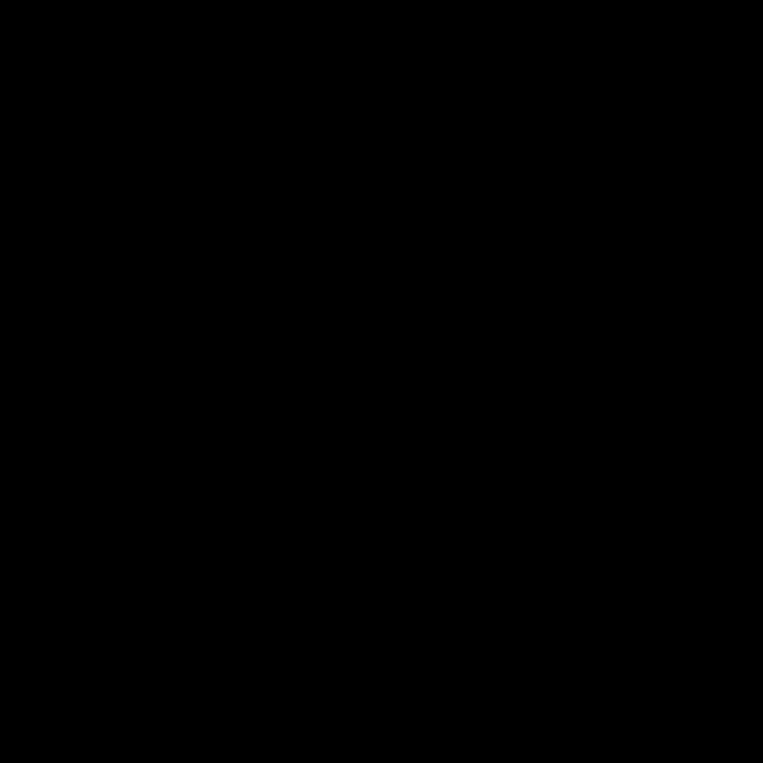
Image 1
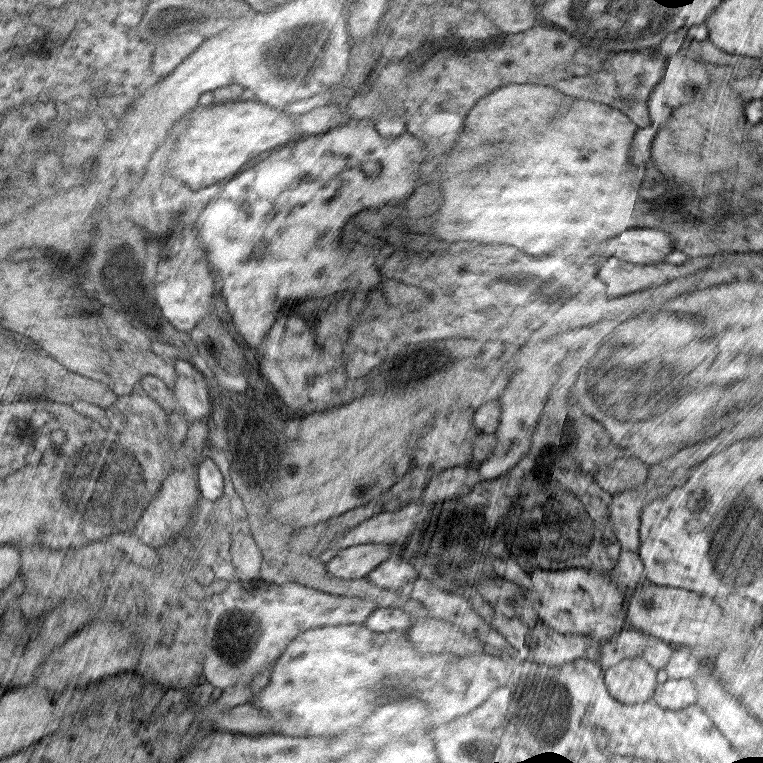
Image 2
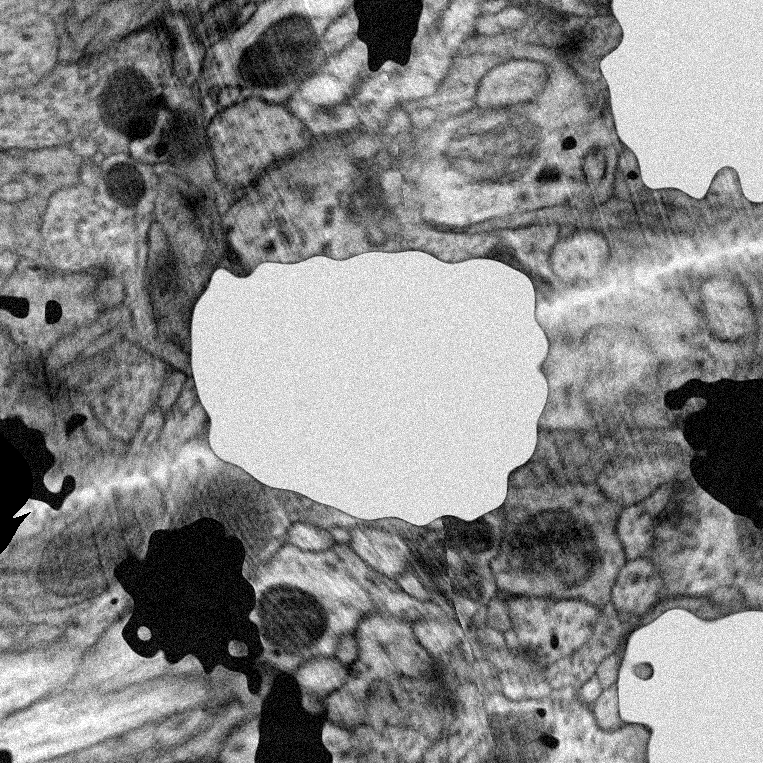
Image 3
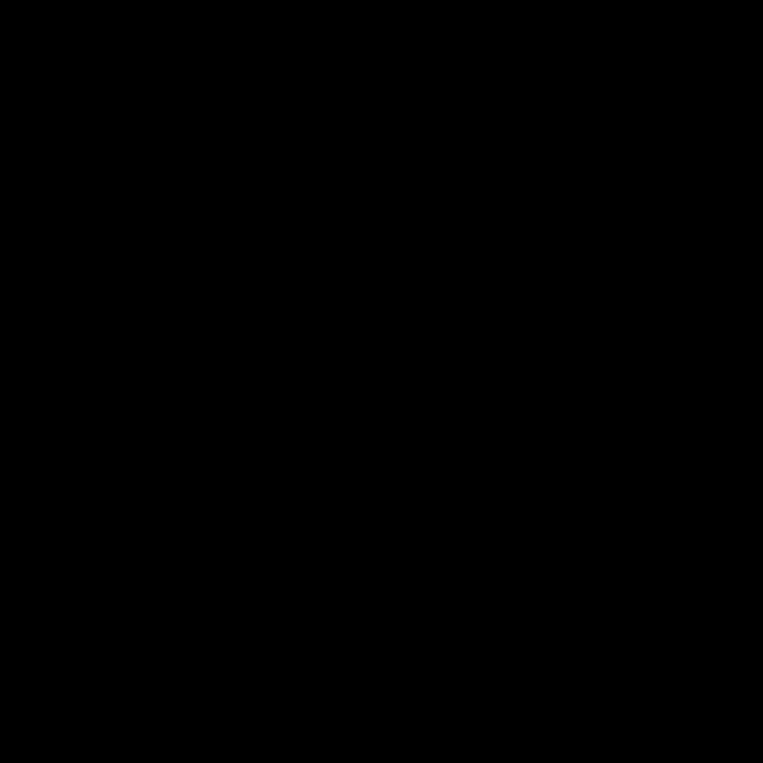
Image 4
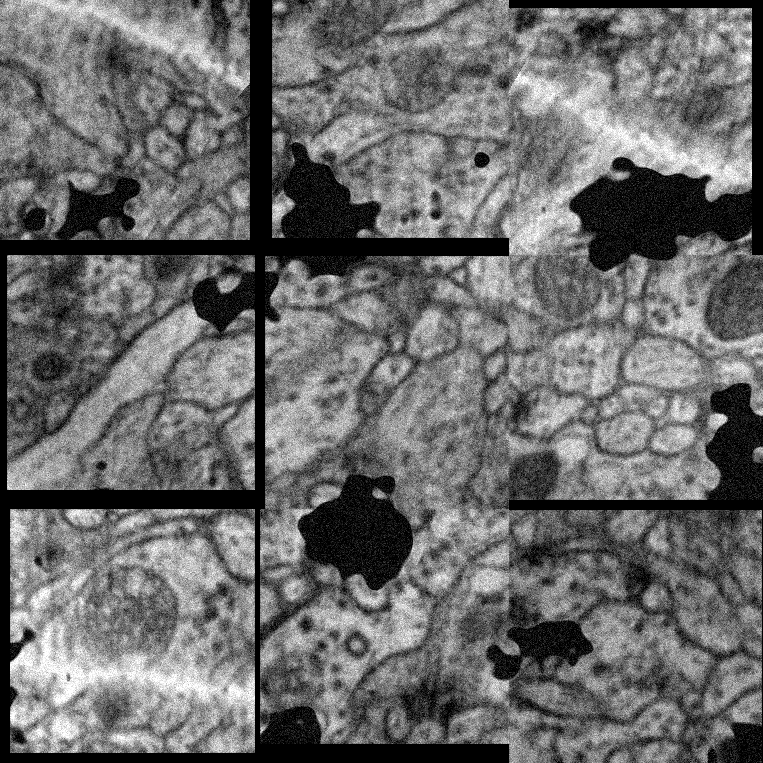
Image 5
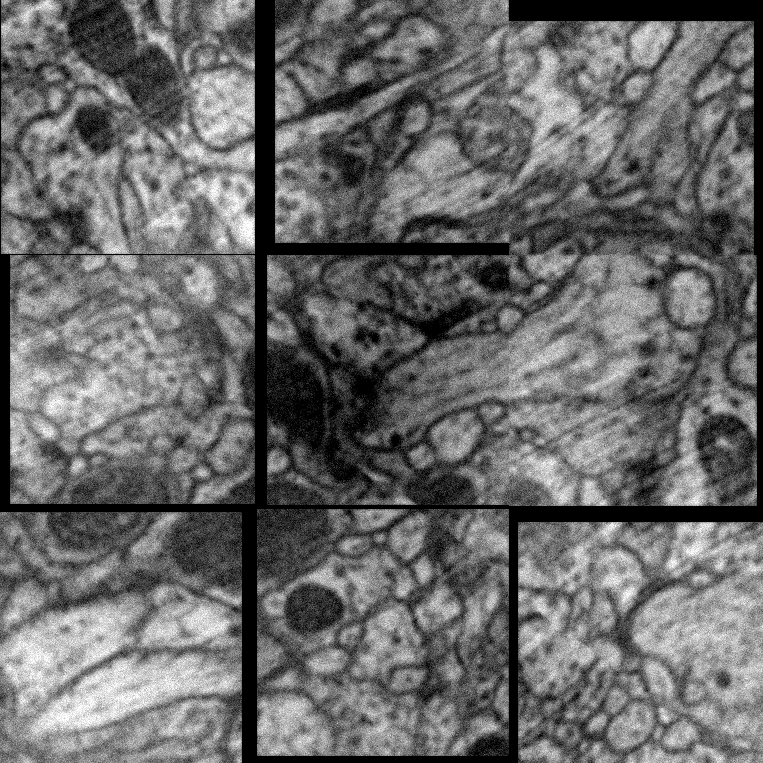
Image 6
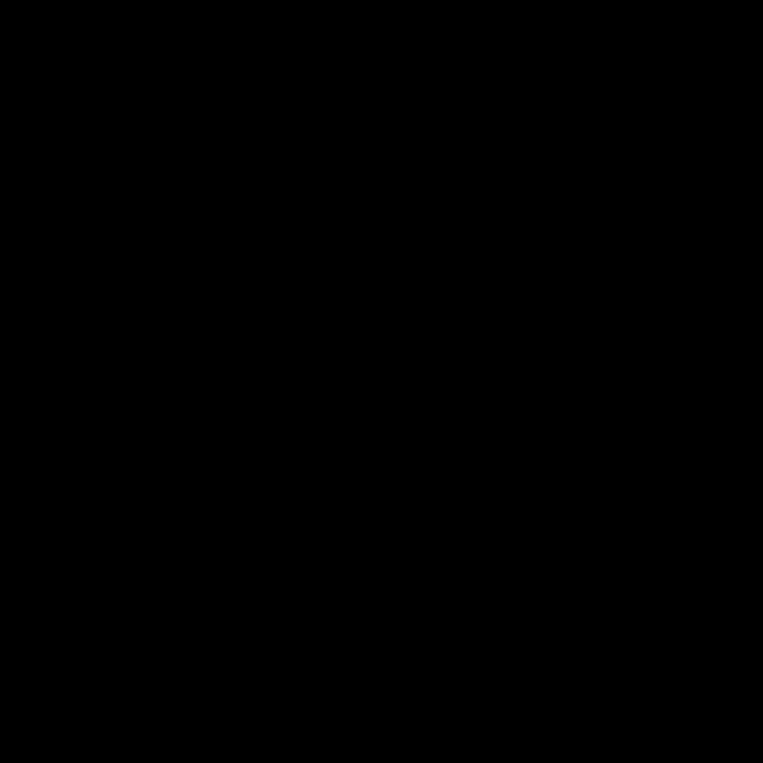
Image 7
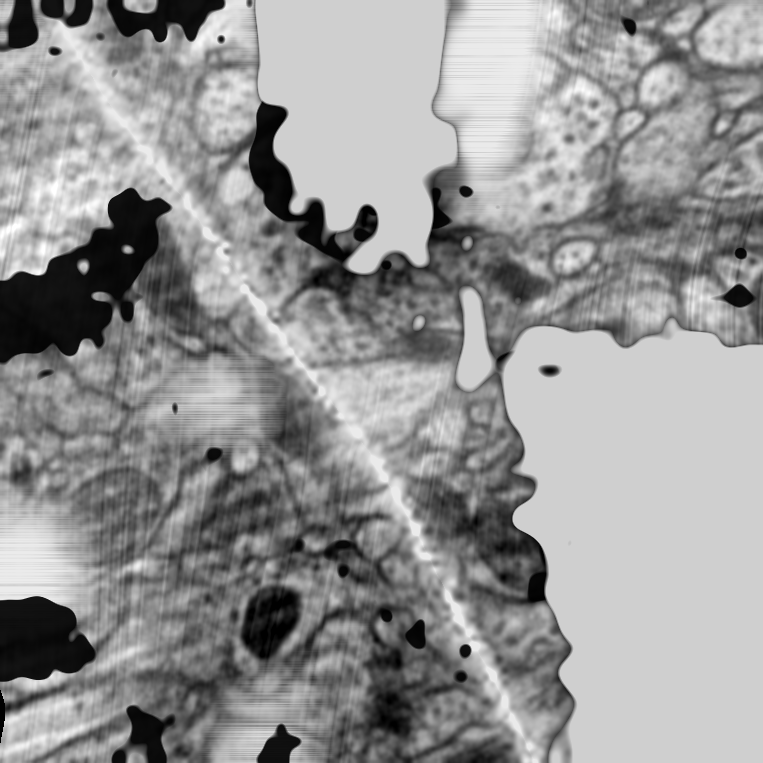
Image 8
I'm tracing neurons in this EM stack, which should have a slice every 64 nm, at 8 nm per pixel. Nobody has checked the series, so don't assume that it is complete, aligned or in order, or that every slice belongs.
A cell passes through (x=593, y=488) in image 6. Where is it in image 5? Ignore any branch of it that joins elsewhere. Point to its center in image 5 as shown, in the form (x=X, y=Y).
(x=178, y=747)

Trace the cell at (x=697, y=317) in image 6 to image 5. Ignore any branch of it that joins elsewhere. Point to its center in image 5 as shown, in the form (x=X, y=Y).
(x=245, y=549)

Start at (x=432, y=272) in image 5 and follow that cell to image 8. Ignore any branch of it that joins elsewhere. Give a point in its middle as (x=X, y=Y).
(x=681, y=23)

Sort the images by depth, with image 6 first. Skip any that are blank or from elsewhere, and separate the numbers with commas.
6, 3, 8, 2, 5

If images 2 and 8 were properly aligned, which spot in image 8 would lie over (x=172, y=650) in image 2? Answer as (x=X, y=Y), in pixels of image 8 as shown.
(x=198, y=645)

